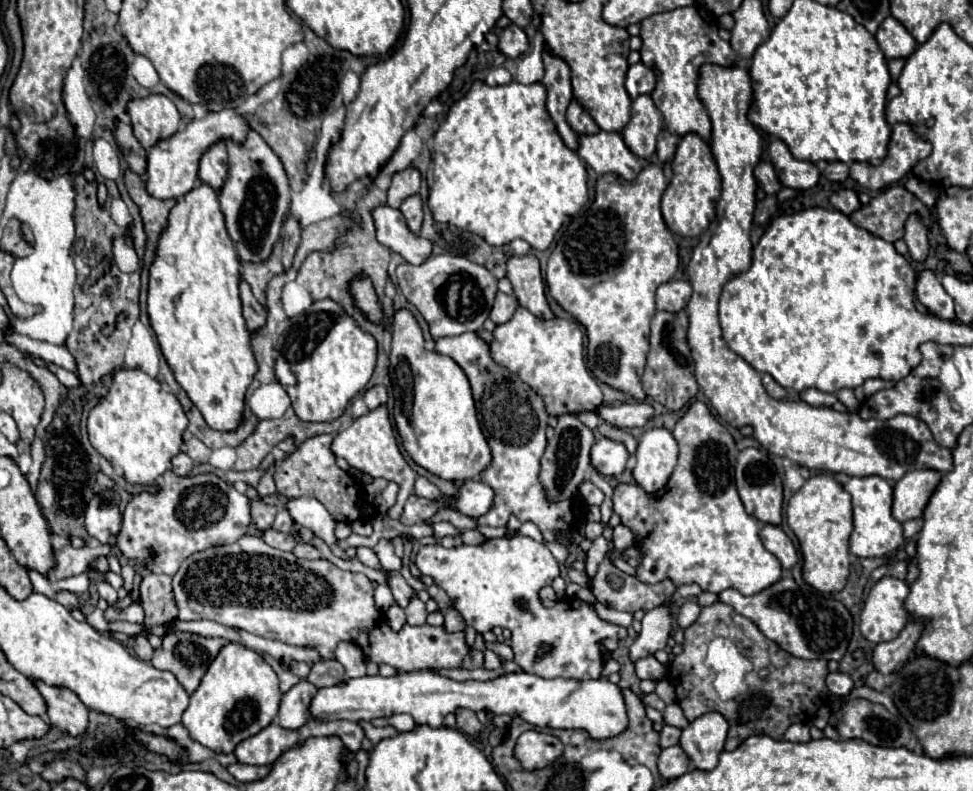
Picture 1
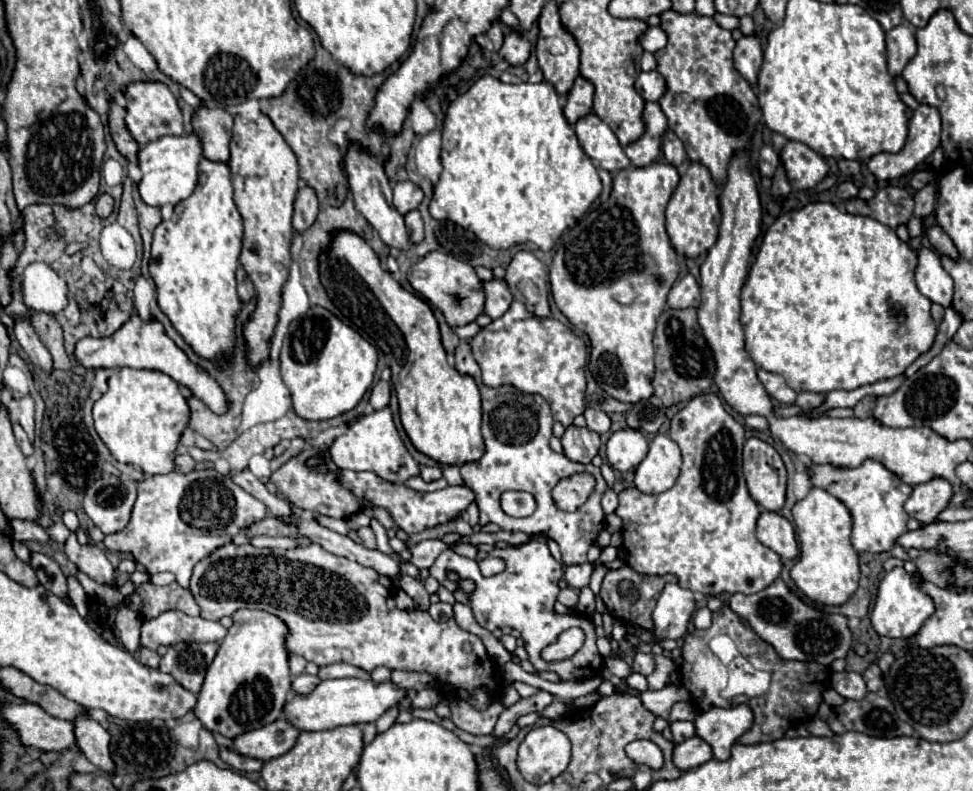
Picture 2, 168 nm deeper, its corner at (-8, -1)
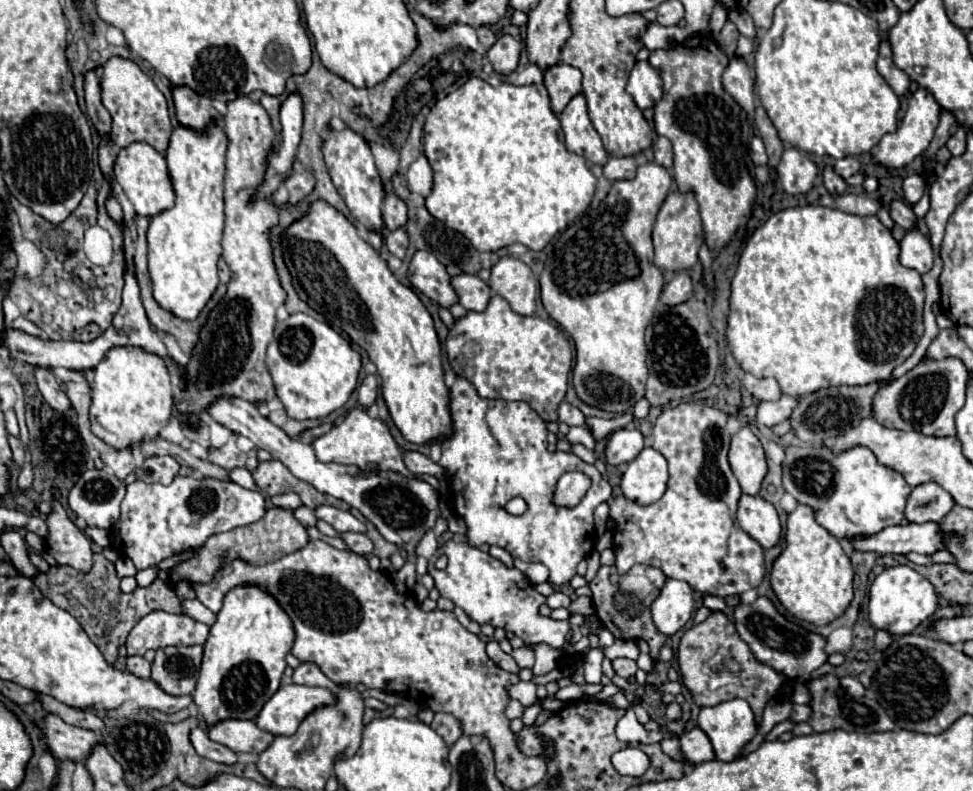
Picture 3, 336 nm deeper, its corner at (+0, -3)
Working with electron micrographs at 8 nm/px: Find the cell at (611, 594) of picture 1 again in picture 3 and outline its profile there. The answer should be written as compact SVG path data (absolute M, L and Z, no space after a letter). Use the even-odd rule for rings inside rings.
M601 565L601 569L597 571L597 575L593 577L593 581L589 583L589 589L591 589L591 597L593 597L593 605L595 605L595 611L597 611L597 617L601 619L603 627L609 629L615 637L619 639L645 639L651 647L651 657L657 659L659 657L659 649L663 647L663 643L667 641L667 637L663 637L653 621L651 621L651 611L649 611L649 603L657 597L659 593L659 587L655 587L653 583L653 589L647 593L647 595L637 595L637 593L629 593L625 589L619 587L619 575L617 575L617 569L615 567L605 567Z

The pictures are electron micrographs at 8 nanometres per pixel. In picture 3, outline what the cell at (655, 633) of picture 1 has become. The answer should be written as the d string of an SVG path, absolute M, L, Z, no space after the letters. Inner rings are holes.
M667 579L659 597L651 603L651 615L655 627L663 635L673 637L691 619L691 613L693 613L691 587L685 581Z

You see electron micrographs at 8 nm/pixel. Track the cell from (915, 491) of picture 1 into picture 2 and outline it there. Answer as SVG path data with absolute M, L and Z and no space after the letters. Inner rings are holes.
M931 479L927 483L915 485L911 497L905 503L905 511L909 517L921 523L931 523L949 505L951 497L953 497L953 487L949 481Z

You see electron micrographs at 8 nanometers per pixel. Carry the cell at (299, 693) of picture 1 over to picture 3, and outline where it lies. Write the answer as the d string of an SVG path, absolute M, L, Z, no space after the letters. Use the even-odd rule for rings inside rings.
M301 663L293 673L293 683L297 683L297 685L319 685L319 687L327 687L331 691L335 691L339 687L331 679L327 679L315 663Z

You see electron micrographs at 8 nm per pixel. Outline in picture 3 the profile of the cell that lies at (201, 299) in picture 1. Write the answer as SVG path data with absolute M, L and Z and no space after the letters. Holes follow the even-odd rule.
M221 125L207 133L195 133L175 127L165 159L175 187L175 205L153 217L149 243L149 277L153 281L155 301L179 319L195 321L213 297L219 277L217 261L221 257L221 237L225 225L223 213L223 179L225 179L227 139Z

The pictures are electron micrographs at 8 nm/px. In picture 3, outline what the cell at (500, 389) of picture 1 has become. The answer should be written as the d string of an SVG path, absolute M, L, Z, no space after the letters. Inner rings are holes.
M457 377L453 387L451 387L451 415L453 415L453 425L455 425L455 435L451 439L445 439L441 443L443 447L443 457L439 465L445 469L451 491L453 491L453 509L455 513L467 523L467 541L473 547L479 547L483 543L487 545L497 545L503 547L507 553L513 557L519 557L521 561L535 561L543 563L551 575L549 583L553 585L563 585L569 583L575 577L575 567L589 551L595 547L595 521L593 521L593 511L599 503L607 501L611 497L611 485L603 475L589 463L581 461L573 453L563 453L547 451L547 425L545 421L525 403L525 401L503 401L503 399L483 399L467 381L465 377ZM565 471L583 471L585 475L591 477L593 485L579 503L579 507L565 509L565 507L555 507L551 497L553 497L553 487L557 479ZM511 497L523 497L527 501L527 511L519 517L509 515L503 507Z

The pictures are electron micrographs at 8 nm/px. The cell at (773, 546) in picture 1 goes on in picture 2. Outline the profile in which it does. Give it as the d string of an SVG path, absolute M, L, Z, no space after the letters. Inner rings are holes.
M763 511L759 515L757 539L783 559L795 559L799 553L793 525L777 511Z

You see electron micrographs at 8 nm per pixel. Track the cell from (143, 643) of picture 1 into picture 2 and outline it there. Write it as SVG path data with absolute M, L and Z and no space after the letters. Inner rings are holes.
M139 649L139 661L151 669L157 669L159 667L159 661L161 657L157 655L157 651L151 651L151 649Z

